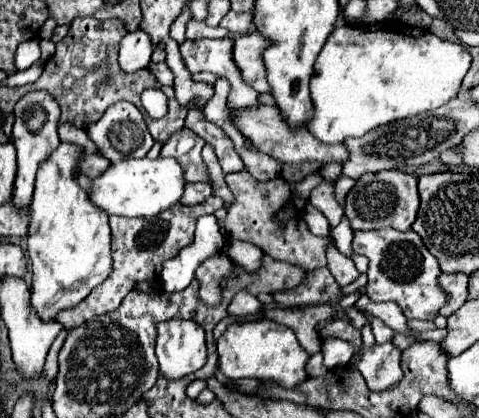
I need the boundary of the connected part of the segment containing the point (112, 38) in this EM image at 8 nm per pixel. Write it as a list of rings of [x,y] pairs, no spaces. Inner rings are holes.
[[[77,18],[75,22],[71,22],[69,34],[67,34],[71,38],[65,38],[63,42],[57,44],[57,52],[53,54],[53,58],[47,60],[41,78],[31,84],[31,90],[47,90],[57,98],[63,112],[61,122],[73,122],[79,128],[87,128],[89,124],[97,122],[105,114],[105,110],[115,102],[127,100],[127,102],[133,102],[137,108],[141,108],[141,100],[139,100],[141,92],[145,88],[159,88],[169,98],[169,114],[161,120],[153,120],[151,116],[147,116],[147,128],[155,140],[165,142],[171,134],[183,128],[187,108],[179,108],[179,104],[175,104],[173,88],[161,86],[157,78],[149,72],[149,68],[137,70],[133,74],[127,74],[119,68],[119,62],[117,62],[119,42],[125,34],[127,34],[127,28],[123,26],[121,20],[101,22],[95,18]]]

